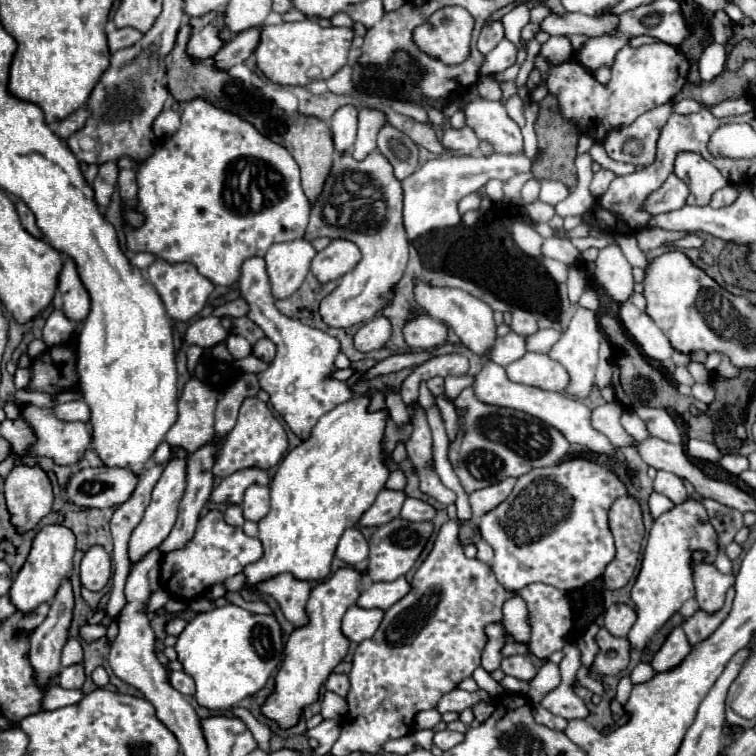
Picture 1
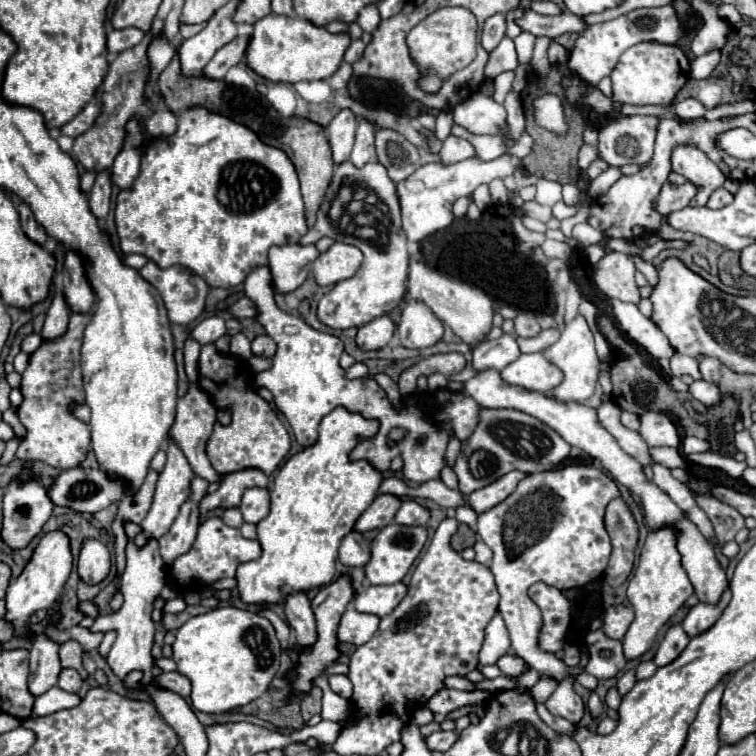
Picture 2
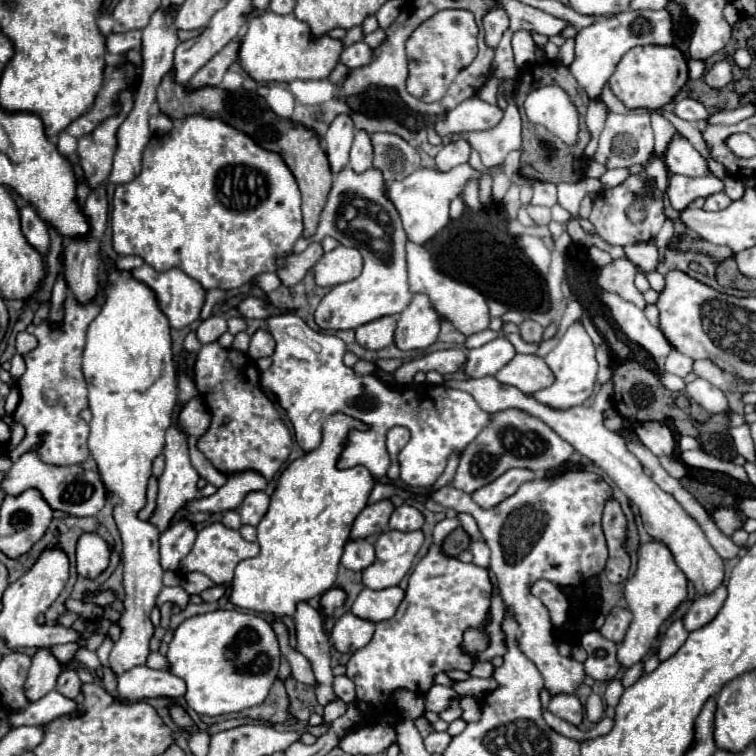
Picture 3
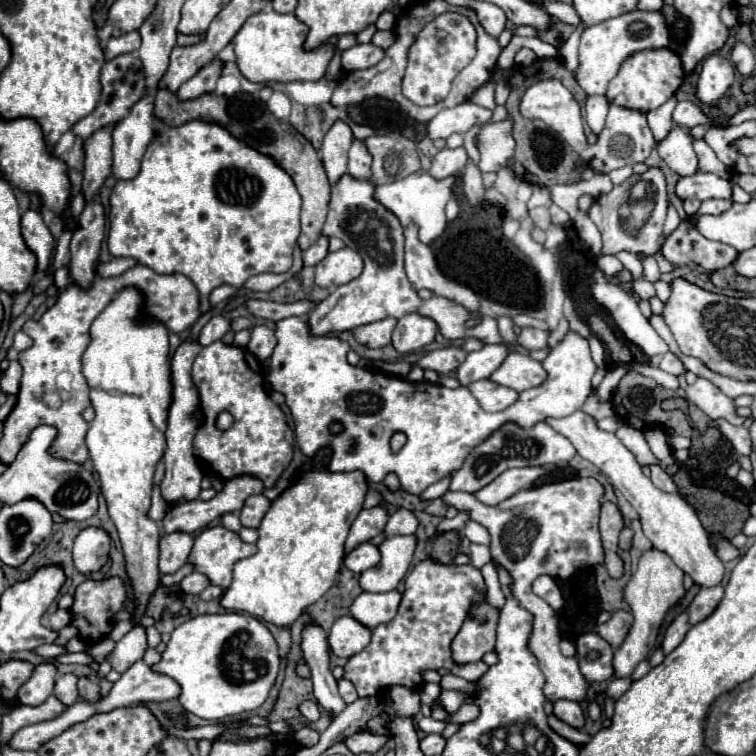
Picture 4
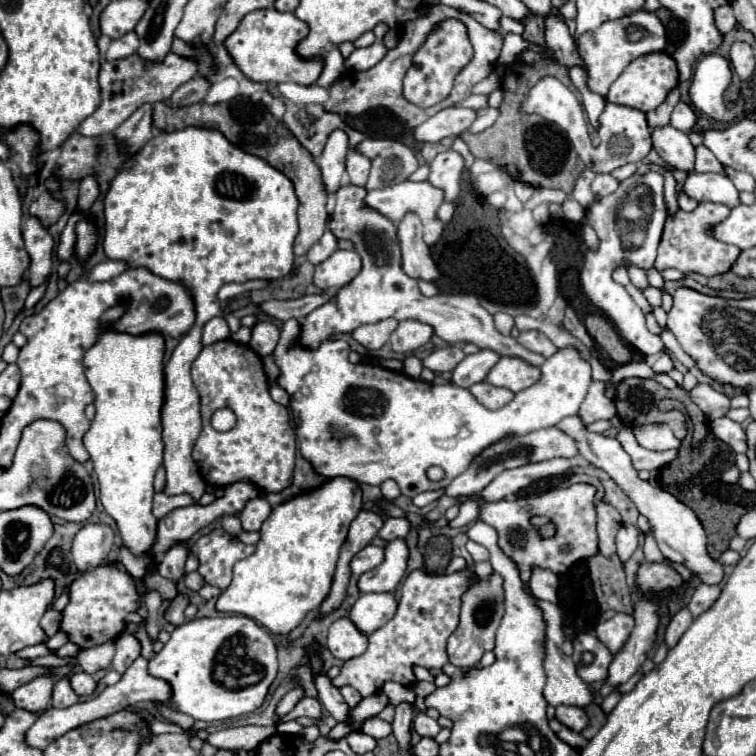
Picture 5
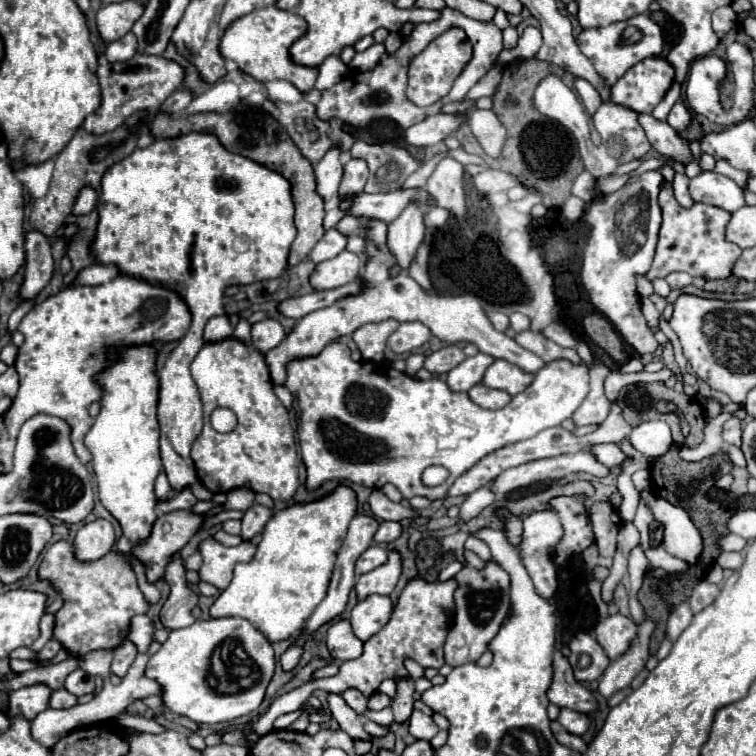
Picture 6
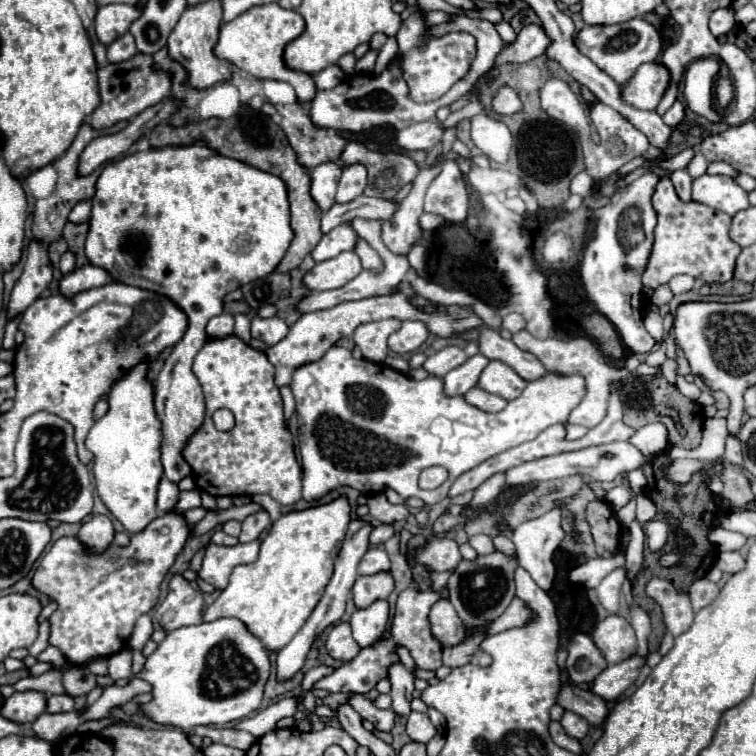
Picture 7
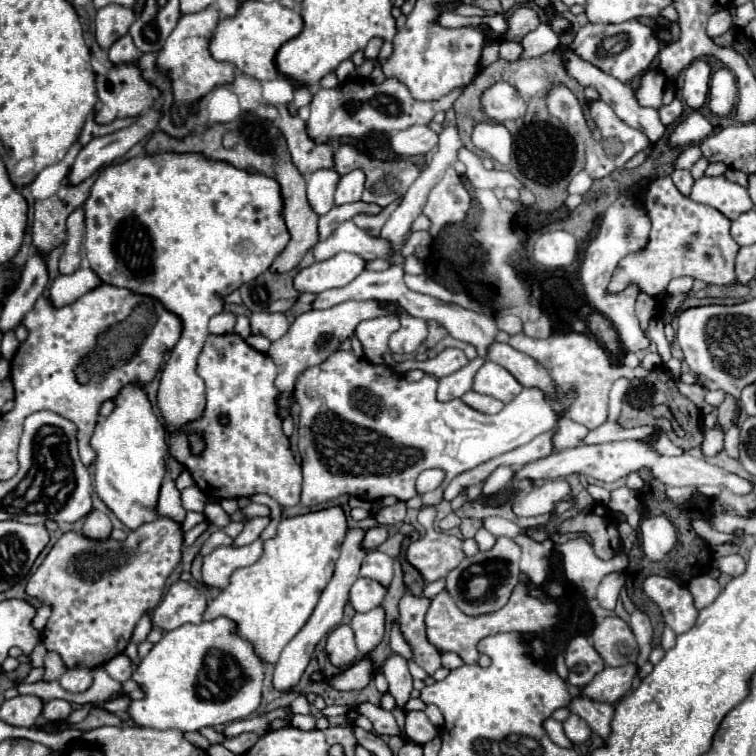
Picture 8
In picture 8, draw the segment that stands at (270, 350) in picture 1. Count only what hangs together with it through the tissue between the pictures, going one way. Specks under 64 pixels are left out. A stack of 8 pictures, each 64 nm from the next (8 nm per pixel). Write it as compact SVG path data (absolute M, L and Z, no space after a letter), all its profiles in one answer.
M254 312L250 316L250 328L252 334L262 334L270 338L272 342L282 338L288 330L288 320L284 312Z

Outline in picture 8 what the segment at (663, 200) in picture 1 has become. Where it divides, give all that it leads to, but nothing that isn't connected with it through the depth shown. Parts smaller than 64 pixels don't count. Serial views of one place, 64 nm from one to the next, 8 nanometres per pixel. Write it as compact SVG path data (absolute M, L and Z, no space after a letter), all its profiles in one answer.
M702 176L694 182L690 198L700 204L708 204L722 212L728 220L736 220L740 214L754 208L754 202L748 196L748 190L736 182L726 180L724 176L708 178Z

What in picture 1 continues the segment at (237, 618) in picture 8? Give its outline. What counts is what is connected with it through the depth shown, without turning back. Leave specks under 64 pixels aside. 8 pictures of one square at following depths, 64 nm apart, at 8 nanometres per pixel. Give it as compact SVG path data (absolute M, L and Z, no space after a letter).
M362 394L346 404L338 404L334 410L318 420L310 438L296 446L292 452L288 452L286 458L280 462L278 472L270 484L272 508L268 516L258 522L258 538L264 546L264 556L258 562L248 564L242 572L250 590L256 590L260 582L270 580L278 574L292 574L296 580L306 582L322 582L332 574L330 566L342 532L358 524L366 508L374 504L390 474L384 466L384 454L380 448L386 426L386 412L370 412L368 402L368 396Z

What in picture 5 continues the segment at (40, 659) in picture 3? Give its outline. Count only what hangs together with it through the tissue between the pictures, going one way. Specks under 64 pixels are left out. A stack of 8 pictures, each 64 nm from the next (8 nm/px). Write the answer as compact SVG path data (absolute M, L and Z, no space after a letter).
M40 676L32 680L30 684L24 684L12 692L12 700L16 708L28 710L28 712L44 712L50 708L50 692L52 692L54 682L50 676Z

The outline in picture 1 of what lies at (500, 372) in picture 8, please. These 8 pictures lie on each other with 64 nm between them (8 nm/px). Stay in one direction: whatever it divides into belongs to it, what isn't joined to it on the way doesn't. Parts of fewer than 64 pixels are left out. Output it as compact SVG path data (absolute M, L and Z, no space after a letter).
M532 352L508 364L506 376L512 382L550 390L550 392L562 392L562 388L566 388L566 384L570 382L570 376L566 376L562 364L550 360L548 354L532 354Z

